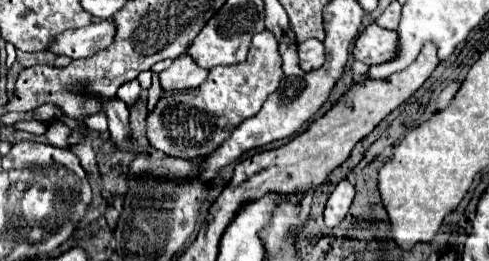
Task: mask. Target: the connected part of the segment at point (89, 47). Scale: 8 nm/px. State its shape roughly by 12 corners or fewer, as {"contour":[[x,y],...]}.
{"contour":[[112,21],[68,29],[48,51],[82,59],[110,47]]}

